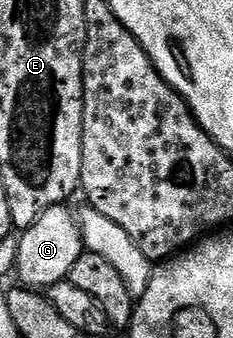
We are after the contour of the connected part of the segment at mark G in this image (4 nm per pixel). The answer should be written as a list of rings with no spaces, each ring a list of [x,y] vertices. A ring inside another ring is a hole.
[[[58,206],[47,210],[38,220],[20,233],[21,241],[17,244],[17,276],[22,285],[34,290],[47,290],[55,282],[67,280],[71,266],[81,257],[83,245],[81,243],[81,225],[78,217],[68,212],[68,207]]]

